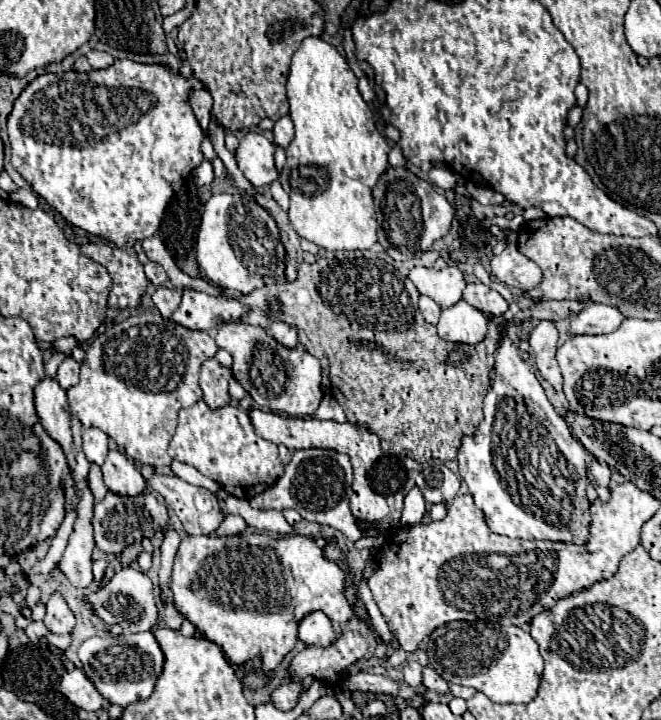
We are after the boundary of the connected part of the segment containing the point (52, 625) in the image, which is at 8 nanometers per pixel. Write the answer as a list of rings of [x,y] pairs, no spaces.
[[[53,593],[47,601],[47,615],[43,619],[45,627],[51,631],[51,633],[57,633],[57,635],[67,635],[73,631],[75,627],[75,615],[71,613],[71,609],[67,607],[65,599],[61,593]]]

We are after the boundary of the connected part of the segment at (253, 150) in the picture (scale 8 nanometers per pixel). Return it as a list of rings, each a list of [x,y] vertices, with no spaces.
[[[253,131],[241,139],[235,159],[239,169],[251,181],[253,187],[265,187],[279,177],[275,169],[273,153],[275,153],[275,145],[261,133]]]

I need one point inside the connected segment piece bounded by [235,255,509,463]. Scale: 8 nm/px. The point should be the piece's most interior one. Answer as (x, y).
(392, 374)

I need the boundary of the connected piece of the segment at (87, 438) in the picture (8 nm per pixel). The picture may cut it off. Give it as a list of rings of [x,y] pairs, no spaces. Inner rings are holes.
[[[85,429],[85,433],[83,433],[83,451],[85,451],[85,455],[91,463],[101,465],[105,461],[105,455],[109,451],[107,443],[109,443],[109,437],[101,429]]]

